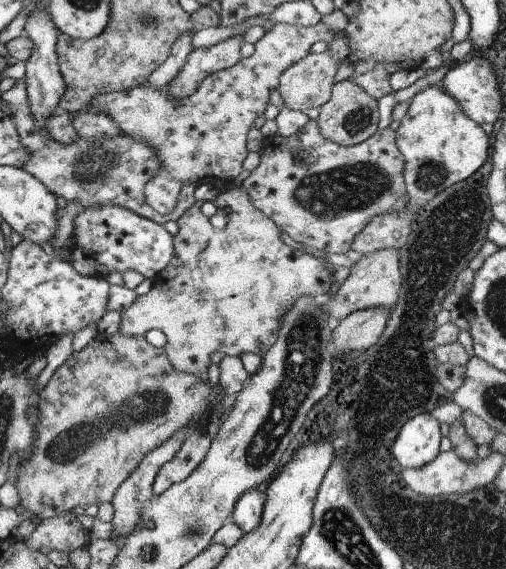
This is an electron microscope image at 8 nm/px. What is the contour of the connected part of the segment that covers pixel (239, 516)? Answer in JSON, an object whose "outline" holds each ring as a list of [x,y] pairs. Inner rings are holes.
{"outline":[[[262,488],[246,490],[234,503],[228,520],[246,534],[260,522],[265,495]]]}

